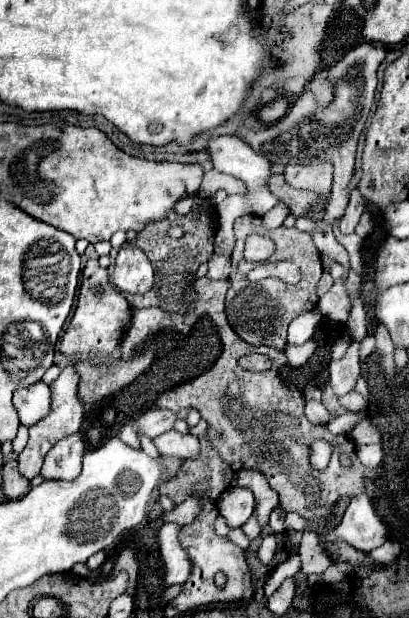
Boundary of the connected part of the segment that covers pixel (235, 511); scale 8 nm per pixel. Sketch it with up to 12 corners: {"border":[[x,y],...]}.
{"border":[[228,487],[216,501],[230,527],[240,527],[254,511],[246,487]]}

